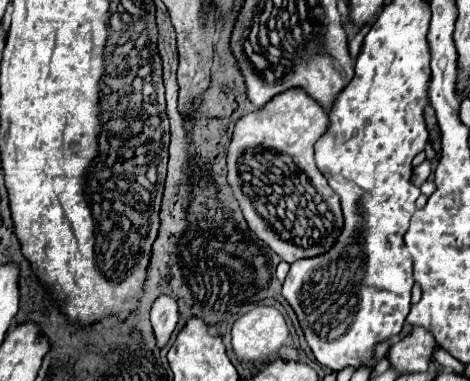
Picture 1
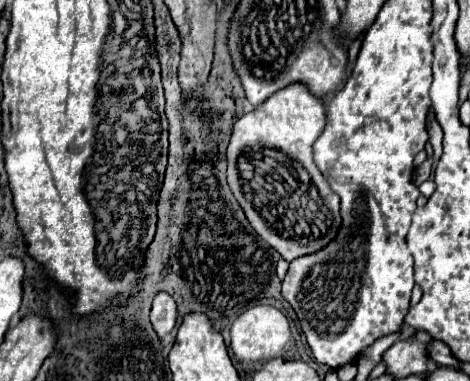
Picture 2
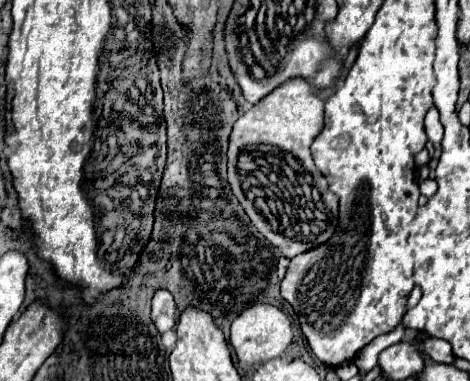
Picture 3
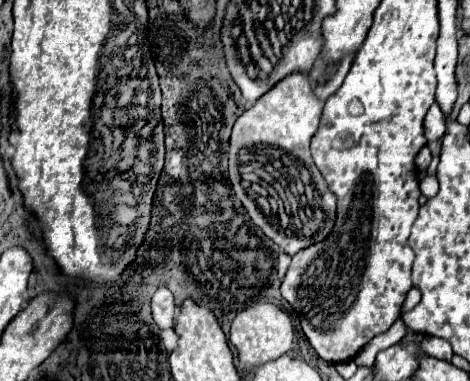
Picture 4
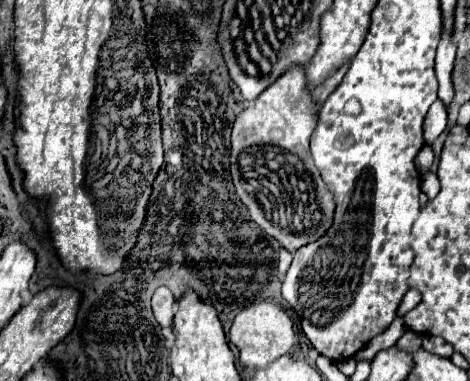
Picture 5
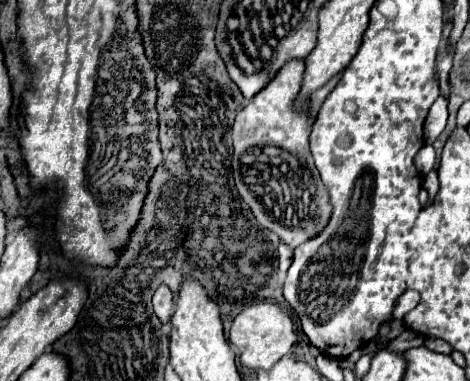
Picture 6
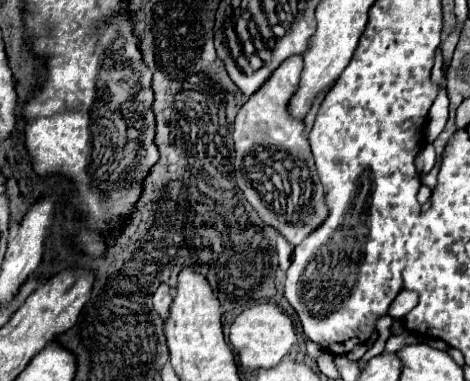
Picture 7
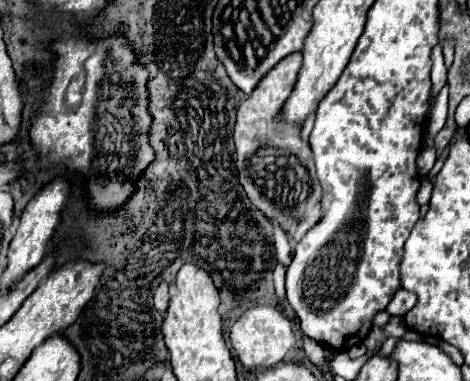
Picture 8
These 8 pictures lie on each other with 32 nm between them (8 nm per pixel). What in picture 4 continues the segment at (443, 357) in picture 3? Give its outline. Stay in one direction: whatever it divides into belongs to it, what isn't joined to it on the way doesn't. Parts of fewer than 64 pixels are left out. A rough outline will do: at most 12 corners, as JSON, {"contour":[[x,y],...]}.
{"contour":[[424,336],[422,352],[450,360],[452,346],[436,336]]}

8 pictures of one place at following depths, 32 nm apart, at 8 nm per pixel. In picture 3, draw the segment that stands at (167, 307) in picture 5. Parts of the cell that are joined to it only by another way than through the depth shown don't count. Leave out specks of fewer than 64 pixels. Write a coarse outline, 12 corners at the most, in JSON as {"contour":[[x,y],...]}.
{"contour":[[164,288],[152,298],[152,320],[160,332],[176,324],[176,304]]}

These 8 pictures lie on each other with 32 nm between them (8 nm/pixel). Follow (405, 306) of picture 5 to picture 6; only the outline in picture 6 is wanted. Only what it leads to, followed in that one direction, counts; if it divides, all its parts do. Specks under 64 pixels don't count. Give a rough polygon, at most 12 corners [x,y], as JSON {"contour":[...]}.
{"contour":[[406,290],[394,306],[392,318],[402,320],[420,300],[416,290]]}

